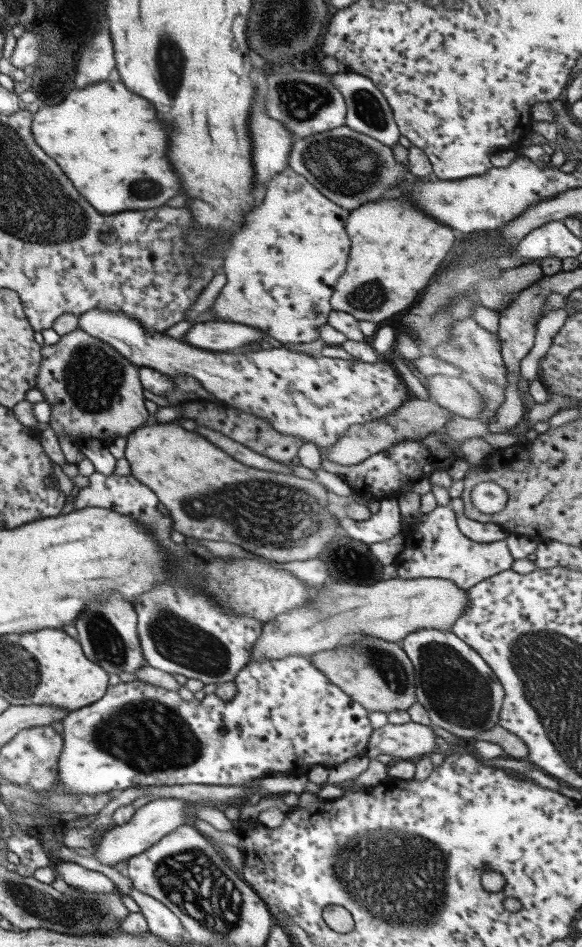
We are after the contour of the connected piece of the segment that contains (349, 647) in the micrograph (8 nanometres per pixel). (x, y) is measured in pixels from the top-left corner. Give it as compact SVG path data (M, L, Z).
M358 633L358 639L317 653L309 658L330 682L339 686L346 694L368 712L408 711L417 702L415 670L411 660L397 643L368 637Z

